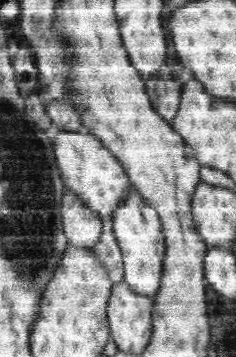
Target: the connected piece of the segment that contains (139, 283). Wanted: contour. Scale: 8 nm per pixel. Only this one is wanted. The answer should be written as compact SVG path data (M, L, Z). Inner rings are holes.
M133 189L128 200L113 212L110 220L112 232L122 253L124 281L138 294L151 298L156 296L164 276L166 252L165 234L162 233L162 223L156 209L143 200L136 189Z

